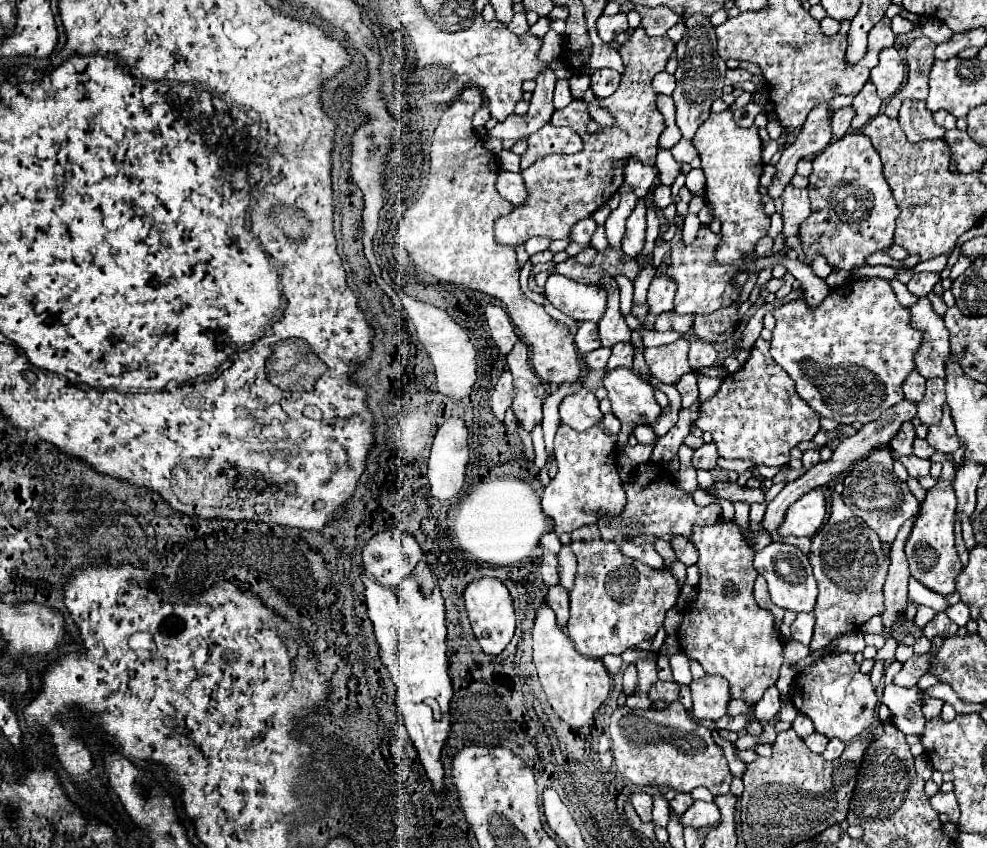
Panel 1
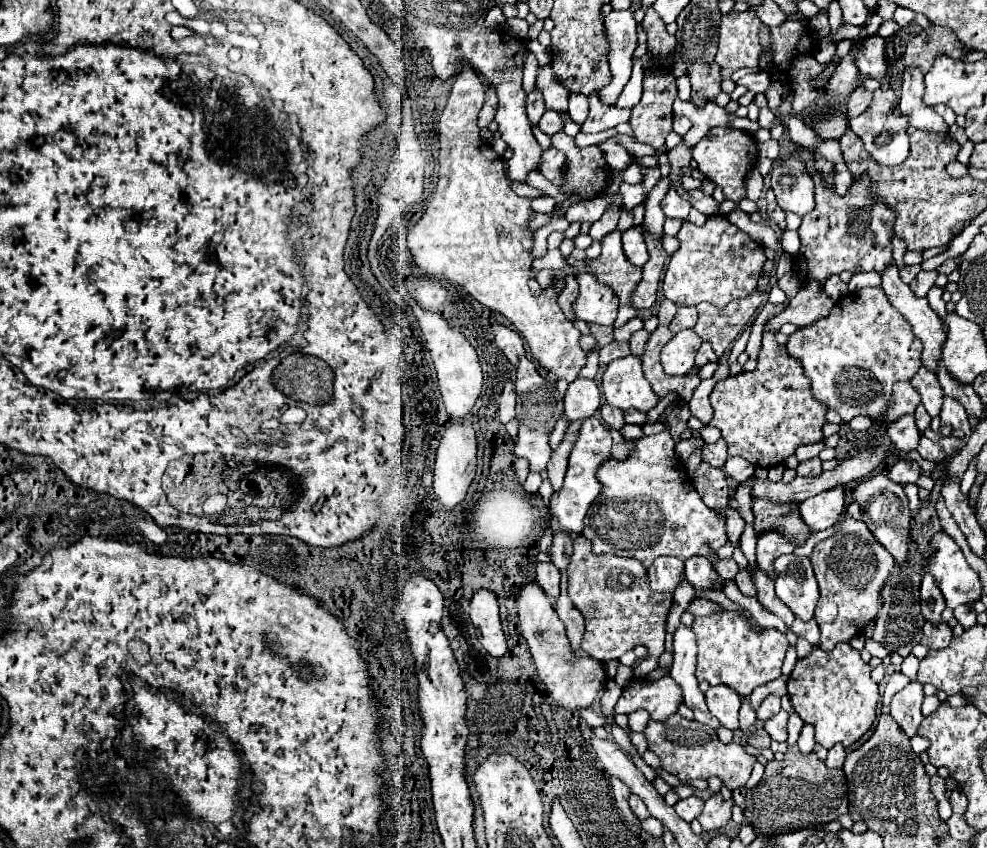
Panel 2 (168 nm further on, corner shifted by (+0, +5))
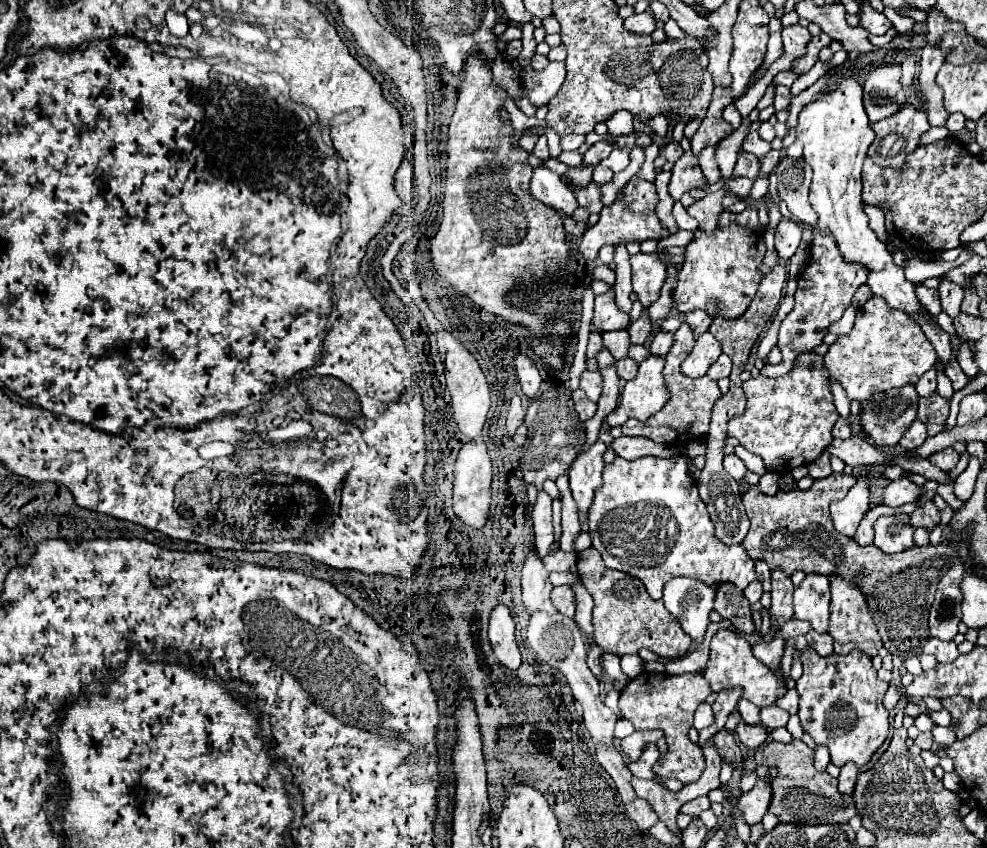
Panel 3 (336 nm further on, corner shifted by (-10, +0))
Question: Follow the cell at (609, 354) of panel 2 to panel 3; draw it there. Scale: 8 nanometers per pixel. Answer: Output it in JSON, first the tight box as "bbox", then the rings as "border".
{"bbox":[616,357,638,381],"border":[[[626,357],[626,359],[622,359],[622,361],[616,363],[616,369],[618,369],[618,377],[620,377],[620,379],[630,381],[630,379],[636,377],[638,365],[636,365],[636,361],[632,361],[630,357]]]}

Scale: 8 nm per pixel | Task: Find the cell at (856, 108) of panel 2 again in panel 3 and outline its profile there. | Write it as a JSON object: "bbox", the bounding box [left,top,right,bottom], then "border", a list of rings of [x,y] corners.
{"bbox":[864,63,922,123],"border":[[[892,63],[874,69],[864,81],[864,107],[872,123],[892,117],[902,109],[904,103],[910,103],[914,109],[922,111],[922,93],[914,83],[904,87],[900,77],[900,65]]]}

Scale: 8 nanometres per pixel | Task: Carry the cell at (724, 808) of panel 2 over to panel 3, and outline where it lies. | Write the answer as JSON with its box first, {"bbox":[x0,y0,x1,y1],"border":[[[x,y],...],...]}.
{"bbox":[738,765,772,825],"border":[[[758,765],[754,769],[754,773],[758,773],[756,785],[752,787],[752,791],[744,793],[738,799],[738,809],[742,809],[748,825],[760,823],[770,807],[770,801],[772,801],[772,777],[770,777],[768,767]]]}

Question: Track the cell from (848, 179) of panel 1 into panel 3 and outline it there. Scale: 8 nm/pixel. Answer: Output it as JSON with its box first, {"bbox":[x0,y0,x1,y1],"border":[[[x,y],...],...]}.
{"bbox":[760,235,868,377],"border":[[[814,235],[810,263],[802,271],[802,277],[798,279],[794,309],[788,313],[788,317],[780,325],[778,349],[784,361],[780,365],[764,365],[760,373],[766,377],[782,377],[794,367],[800,353],[810,353],[818,345],[822,345],[822,339],[828,333],[828,327],[842,317],[856,289],[866,283],[866,277],[868,277],[866,273],[868,271],[864,271],[864,267],[856,267],[854,263],[844,263],[836,243],[832,243],[832,237]]]}

